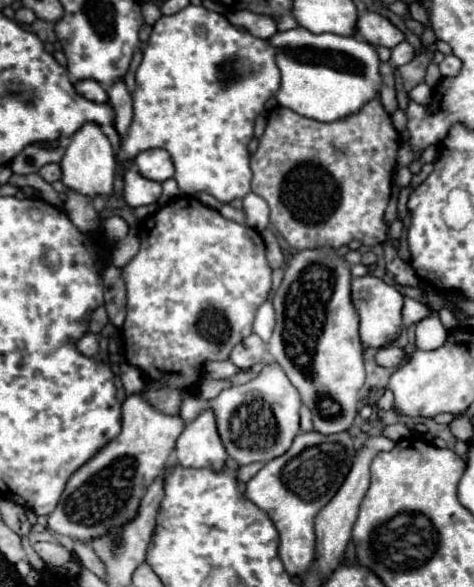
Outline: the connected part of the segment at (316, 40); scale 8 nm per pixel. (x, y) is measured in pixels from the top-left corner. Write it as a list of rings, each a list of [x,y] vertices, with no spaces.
[[[305,28],[279,32],[271,38],[279,48],[275,60],[281,70],[281,88],[277,92],[279,106],[319,122],[335,122],[357,112],[365,102],[381,92],[379,56],[375,48],[355,36],[313,34]]]

